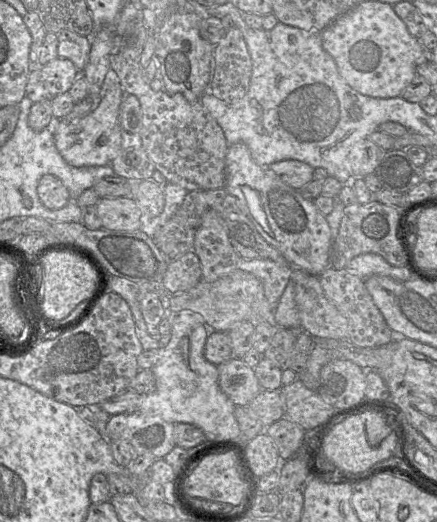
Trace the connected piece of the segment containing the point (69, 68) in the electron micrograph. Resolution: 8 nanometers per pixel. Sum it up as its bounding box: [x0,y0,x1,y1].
[41,57,80,98]

